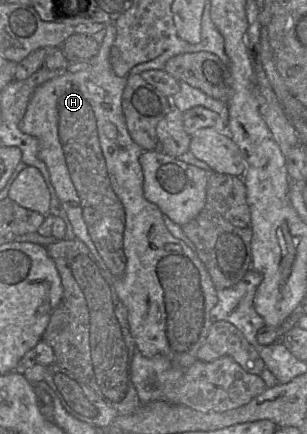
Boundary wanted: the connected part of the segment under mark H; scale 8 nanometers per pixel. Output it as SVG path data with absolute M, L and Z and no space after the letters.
M114 23L107 24L105 30L106 33L100 44L99 53L91 61L91 65L87 70L76 73L64 72L61 76L55 77L36 88L19 123L19 129L38 140L38 156L47 166L55 193L61 203L63 212L66 213L70 220L76 239L88 247L103 276L112 284L117 296L128 311L130 333L135 342L136 350L148 358L158 354L162 355L172 363L172 366L187 369L198 360L197 352L208 336L212 325L210 311L217 303L218 290L195 250L169 232L164 223L162 211L144 196L144 174L139 161L144 150L129 134L122 109L122 96L127 85L127 77L117 76L110 63L110 50L116 37L116 27Z

